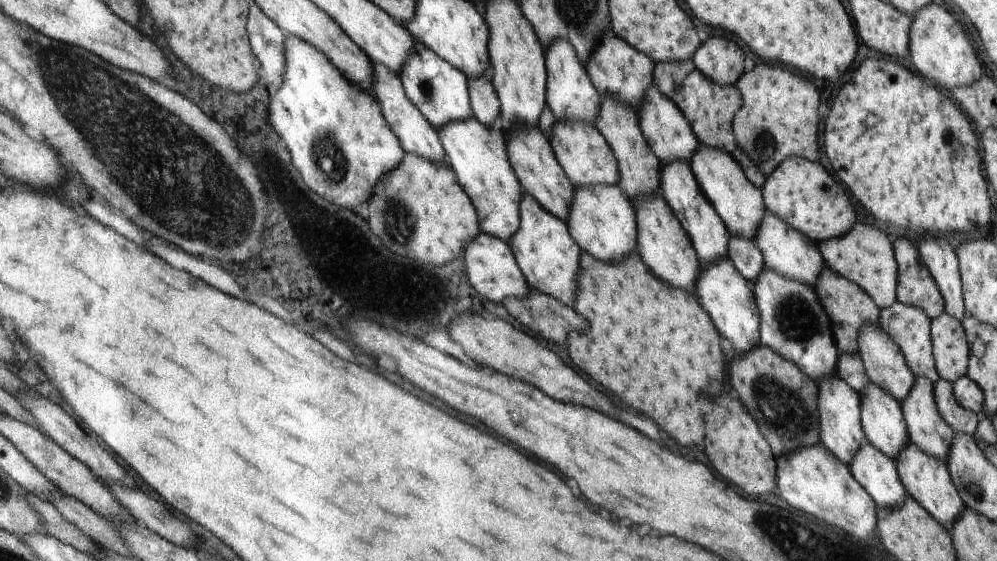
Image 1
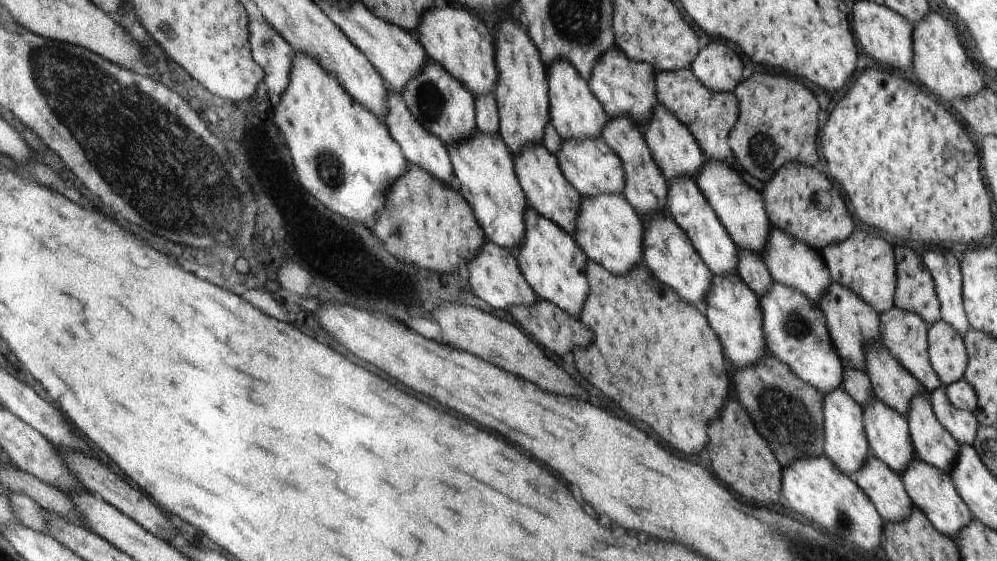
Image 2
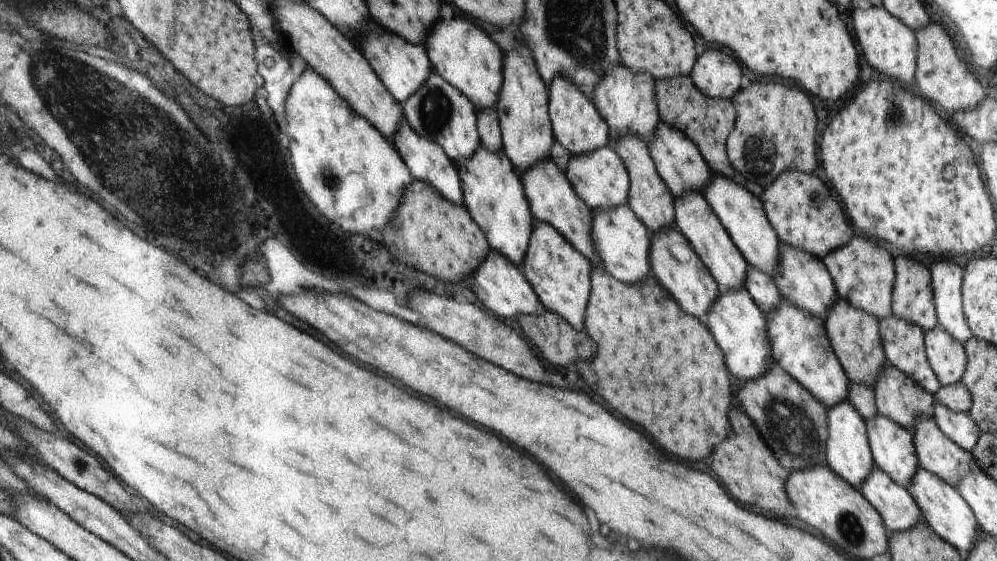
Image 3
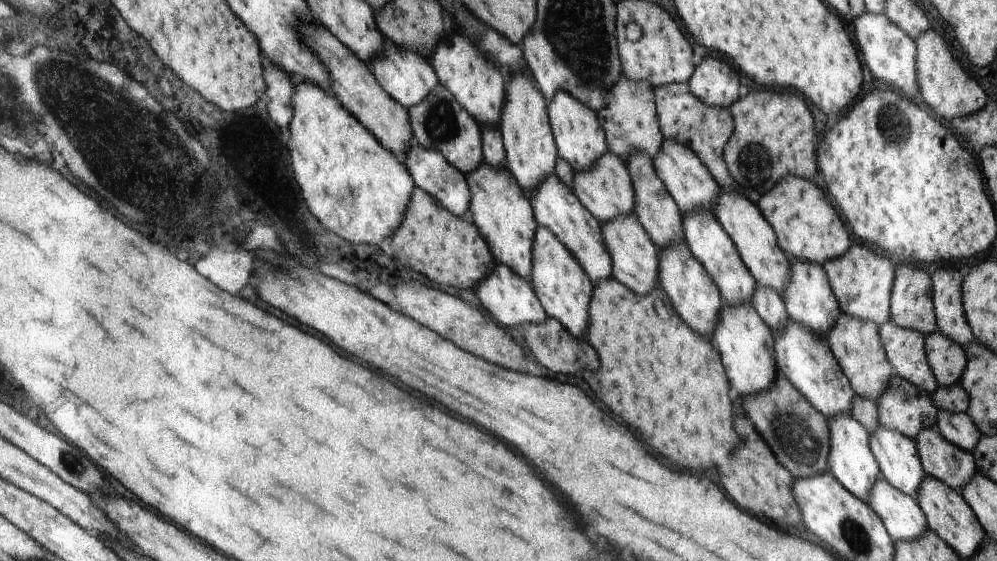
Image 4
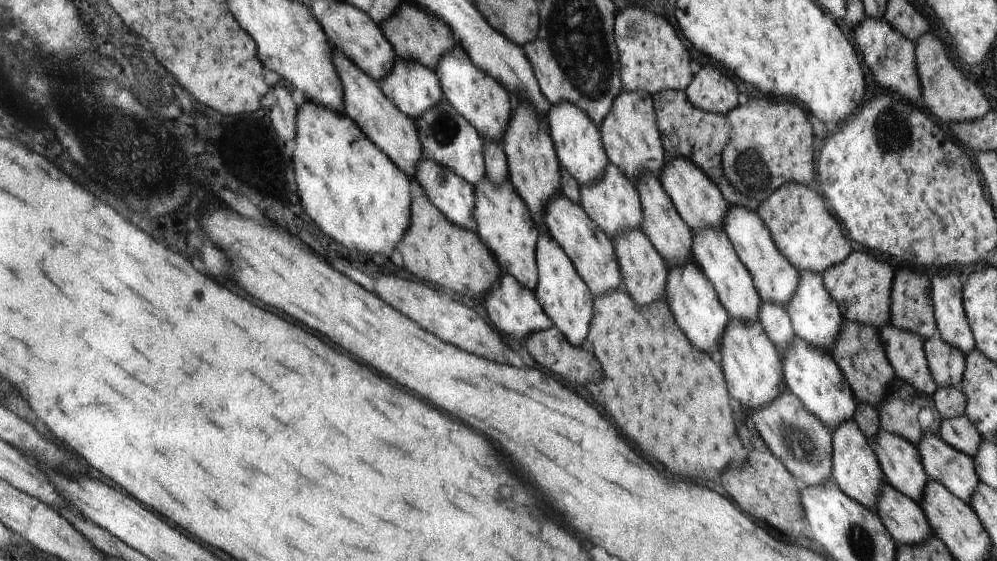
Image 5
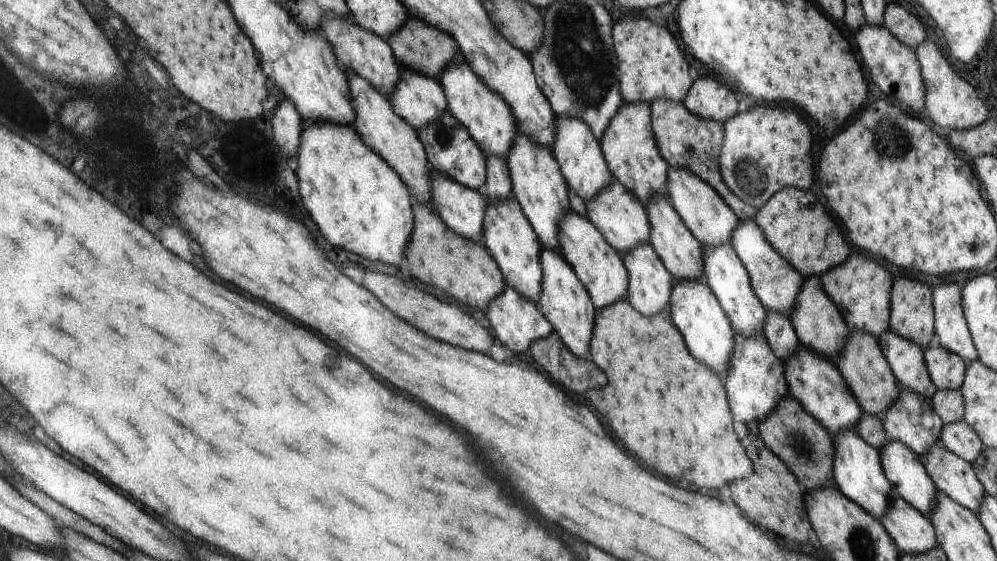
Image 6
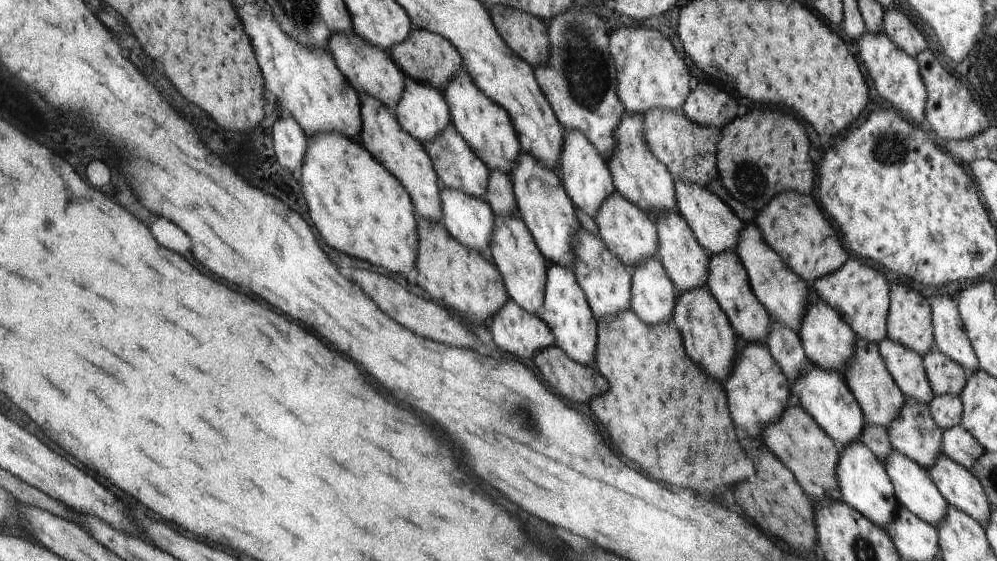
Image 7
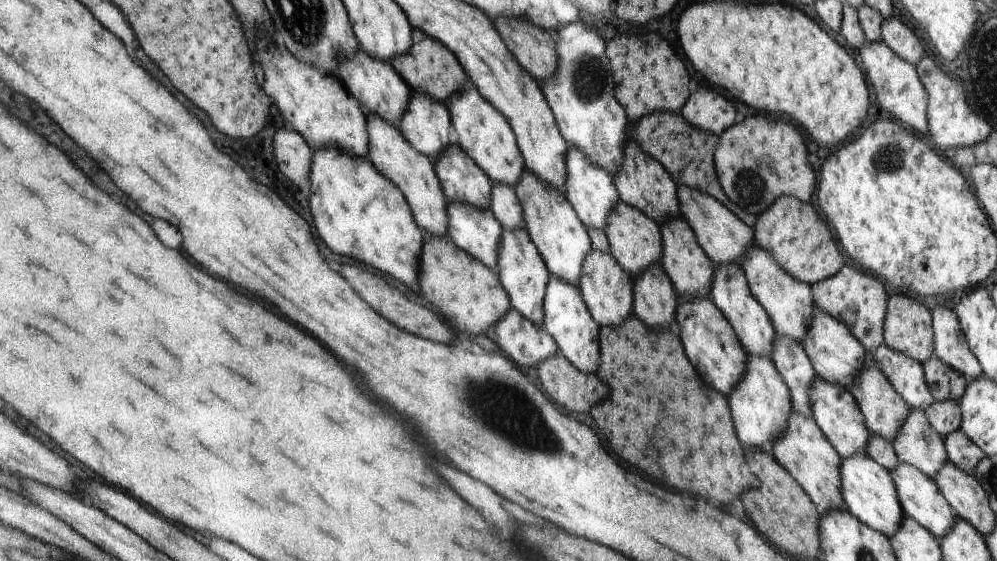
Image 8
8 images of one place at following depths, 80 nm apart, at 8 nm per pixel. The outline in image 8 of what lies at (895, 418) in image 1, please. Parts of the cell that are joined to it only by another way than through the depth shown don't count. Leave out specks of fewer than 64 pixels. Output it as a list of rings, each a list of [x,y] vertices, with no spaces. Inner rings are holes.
[[[898,462],[897,467],[889,472],[893,478],[899,501],[904,514],[913,518],[919,525],[930,531],[940,541],[949,533],[956,522],[956,514],[940,492],[934,479],[926,476],[921,470],[911,464]]]

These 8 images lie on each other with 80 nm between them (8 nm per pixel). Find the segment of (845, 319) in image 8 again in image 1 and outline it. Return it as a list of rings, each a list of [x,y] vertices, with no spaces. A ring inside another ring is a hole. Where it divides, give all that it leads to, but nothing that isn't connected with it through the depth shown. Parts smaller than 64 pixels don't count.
[[[858,222],[849,233],[822,241],[819,247],[825,257],[825,266],[857,284],[858,288],[874,299],[875,305],[880,310],[892,306],[897,301],[898,267],[893,244],[884,232],[880,232],[874,226]]]

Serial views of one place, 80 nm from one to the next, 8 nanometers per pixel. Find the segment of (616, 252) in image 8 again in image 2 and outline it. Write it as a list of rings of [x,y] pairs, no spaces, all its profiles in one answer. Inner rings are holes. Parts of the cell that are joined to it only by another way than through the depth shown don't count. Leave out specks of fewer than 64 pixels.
[[[600,137],[564,139],[556,154],[561,170],[578,192],[587,197],[598,197],[602,193],[622,193],[626,174],[618,154]]]

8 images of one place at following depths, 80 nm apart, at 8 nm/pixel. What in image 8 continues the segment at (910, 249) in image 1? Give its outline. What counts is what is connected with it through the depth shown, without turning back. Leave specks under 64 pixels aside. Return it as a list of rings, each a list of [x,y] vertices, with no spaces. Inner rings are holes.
[[[889,293],[887,300],[887,313],[883,326],[883,343],[899,353],[907,354],[914,360],[923,363],[932,357],[933,352],[933,322],[930,304],[918,299],[910,300],[904,296]]]

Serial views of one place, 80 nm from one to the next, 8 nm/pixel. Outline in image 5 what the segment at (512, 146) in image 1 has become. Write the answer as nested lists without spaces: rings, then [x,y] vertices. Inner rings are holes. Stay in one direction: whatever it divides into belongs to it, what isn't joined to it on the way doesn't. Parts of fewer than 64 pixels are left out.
[[[562,190],[556,193],[545,206],[545,226],[547,232],[558,241],[586,284],[594,294],[601,295],[614,290],[620,284],[621,269],[618,266],[614,242],[601,227],[586,214],[584,208],[570,200]]]

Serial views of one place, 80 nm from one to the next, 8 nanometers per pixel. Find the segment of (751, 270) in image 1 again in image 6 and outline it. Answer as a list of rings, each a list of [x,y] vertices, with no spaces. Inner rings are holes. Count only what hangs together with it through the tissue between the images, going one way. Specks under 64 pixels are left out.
[[[768,310],[762,333],[768,339],[769,345],[774,346],[777,357],[782,358],[783,361],[788,361],[802,347],[792,319],[786,314]]]

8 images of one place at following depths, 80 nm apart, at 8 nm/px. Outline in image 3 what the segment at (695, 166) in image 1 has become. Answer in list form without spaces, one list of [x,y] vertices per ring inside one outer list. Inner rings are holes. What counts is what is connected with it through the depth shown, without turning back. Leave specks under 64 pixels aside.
[[[712,175],[702,193],[709,205],[713,207],[717,217],[725,225],[725,229],[729,231],[730,238],[736,243],[748,264],[773,278],[781,260],[782,244],[777,237],[777,231],[767,218],[761,199],[726,175]]]

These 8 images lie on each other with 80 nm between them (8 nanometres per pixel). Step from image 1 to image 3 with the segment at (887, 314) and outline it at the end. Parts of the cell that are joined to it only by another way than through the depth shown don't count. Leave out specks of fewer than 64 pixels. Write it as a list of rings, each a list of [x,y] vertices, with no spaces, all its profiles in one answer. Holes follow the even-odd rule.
[[[891,314],[879,320],[879,333],[889,364],[912,376],[935,395],[941,384],[929,365],[922,327]]]

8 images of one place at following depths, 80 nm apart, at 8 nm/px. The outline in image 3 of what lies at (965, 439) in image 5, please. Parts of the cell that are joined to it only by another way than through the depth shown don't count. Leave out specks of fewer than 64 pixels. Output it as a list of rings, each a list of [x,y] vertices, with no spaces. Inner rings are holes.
[[[934,403],[933,419],[938,428],[961,449],[972,452],[981,430],[969,412],[954,412],[947,406]]]

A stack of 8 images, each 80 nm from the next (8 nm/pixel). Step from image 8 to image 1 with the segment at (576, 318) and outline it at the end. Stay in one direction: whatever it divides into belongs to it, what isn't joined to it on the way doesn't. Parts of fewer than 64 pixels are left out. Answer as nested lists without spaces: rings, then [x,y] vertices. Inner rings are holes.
[[[530,194],[521,200],[521,220],[517,232],[508,240],[529,287],[550,295],[566,306],[572,306],[576,284],[580,282],[581,247],[569,233],[568,224],[546,210]]]

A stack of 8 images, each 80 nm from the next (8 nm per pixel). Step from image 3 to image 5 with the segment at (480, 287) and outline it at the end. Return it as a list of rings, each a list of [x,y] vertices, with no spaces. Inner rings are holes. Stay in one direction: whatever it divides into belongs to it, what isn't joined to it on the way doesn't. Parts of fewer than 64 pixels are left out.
[[[504,273],[502,278],[497,280],[497,285],[494,285],[489,293],[481,297],[481,302],[494,326],[497,326],[498,330],[505,332],[510,337],[515,338],[515,346],[522,348],[522,350],[524,340],[528,336],[538,331],[545,331],[554,325],[553,319],[545,313],[541,303],[538,302],[536,292],[531,291],[522,283],[518,283],[518,279],[508,273]]]

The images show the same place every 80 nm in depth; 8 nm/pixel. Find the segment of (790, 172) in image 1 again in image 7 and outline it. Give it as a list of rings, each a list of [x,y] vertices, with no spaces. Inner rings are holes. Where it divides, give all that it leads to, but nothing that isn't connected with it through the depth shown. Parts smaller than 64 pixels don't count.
[[[792,192],[778,194],[778,198],[774,197],[764,210],[757,213],[754,223],[761,230],[764,242],[777,251],[782,262],[805,279],[810,287],[820,277],[840,270],[848,260],[836,230],[810,196],[800,198]]]

